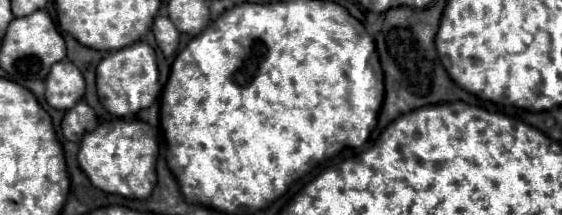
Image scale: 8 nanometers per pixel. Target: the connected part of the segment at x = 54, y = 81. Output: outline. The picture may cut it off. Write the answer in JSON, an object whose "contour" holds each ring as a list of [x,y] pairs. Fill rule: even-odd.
{"contour":[[[71,61],[55,63],[45,79],[47,103],[55,109],[71,109],[85,95],[85,79]]]}

